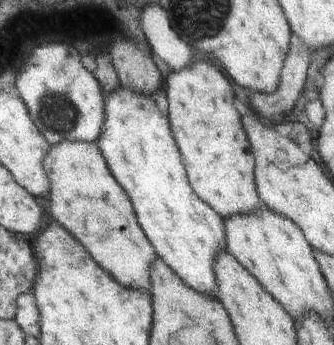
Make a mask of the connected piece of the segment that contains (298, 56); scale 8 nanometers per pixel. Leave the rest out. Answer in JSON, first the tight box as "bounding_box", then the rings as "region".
{"bounding_box":[248,34,312,125],"region":[[[292,34],[290,48],[286,54],[280,73],[280,86],[270,94],[250,92],[248,94],[252,109],[260,112],[260,118],[273,125],[272,120],[282,123],[282,118],[294,110],[303,95],[307,70],[312,59],[312,50],[299,36]]]}

